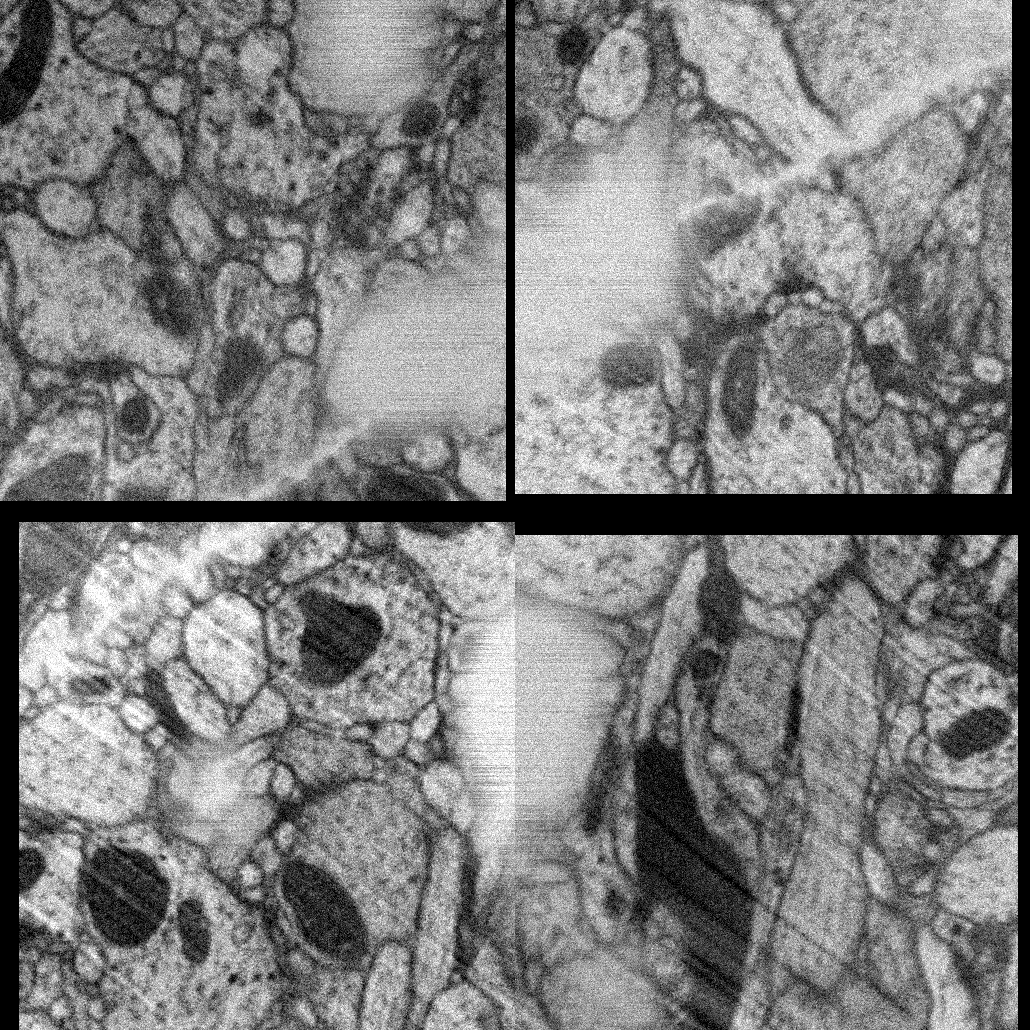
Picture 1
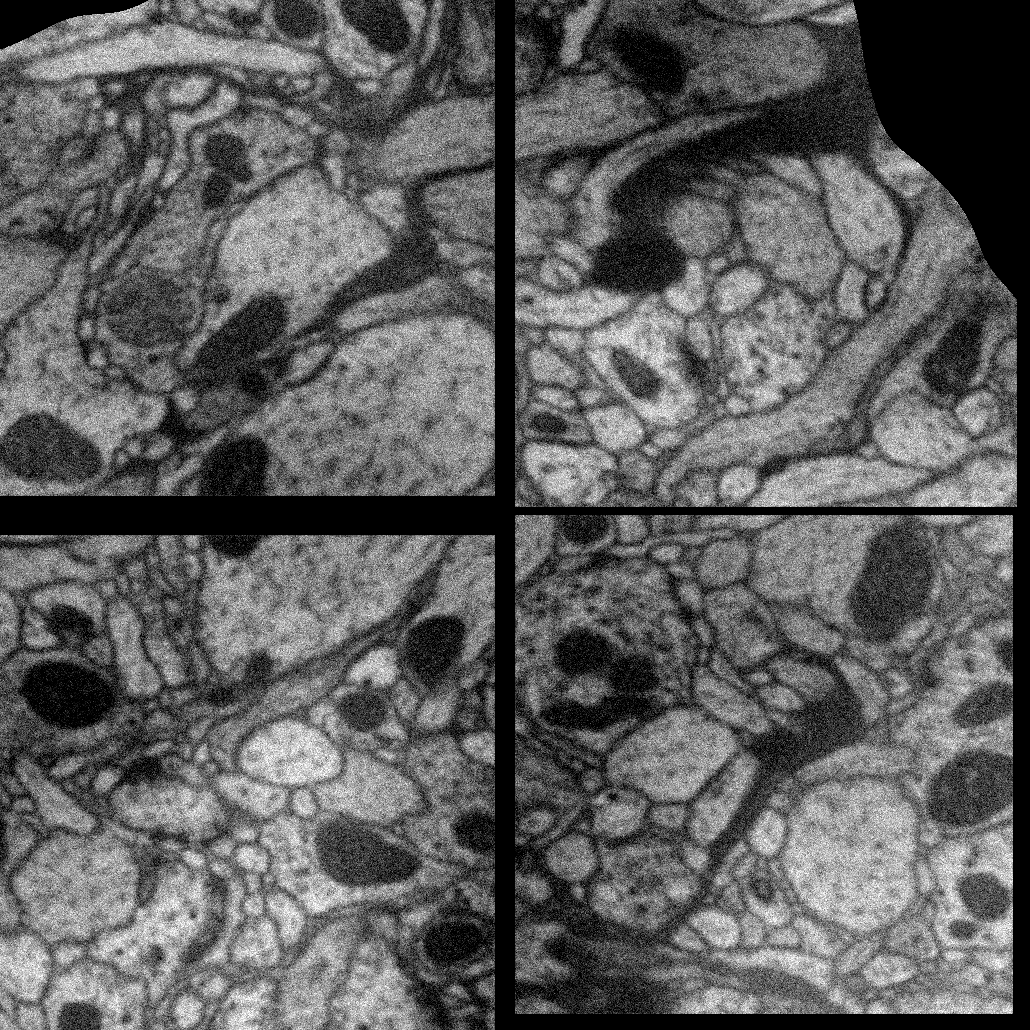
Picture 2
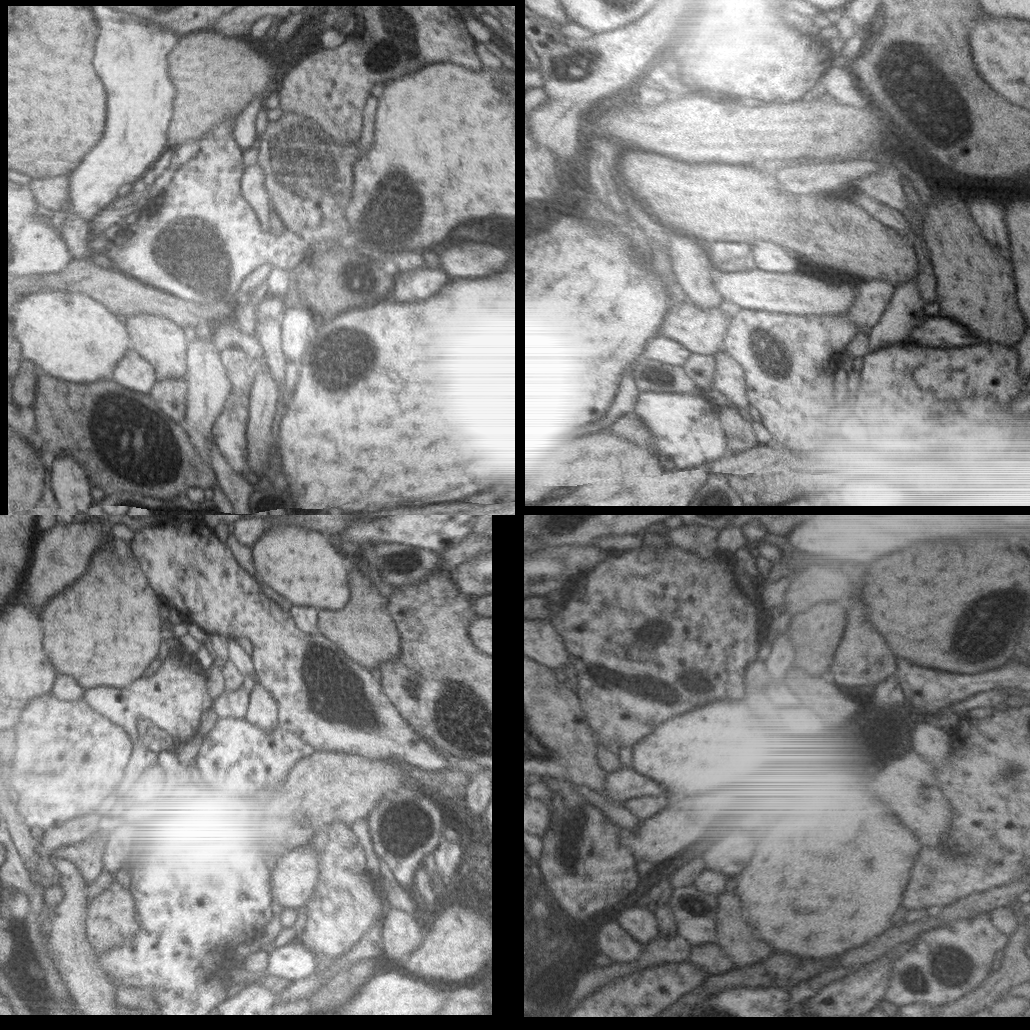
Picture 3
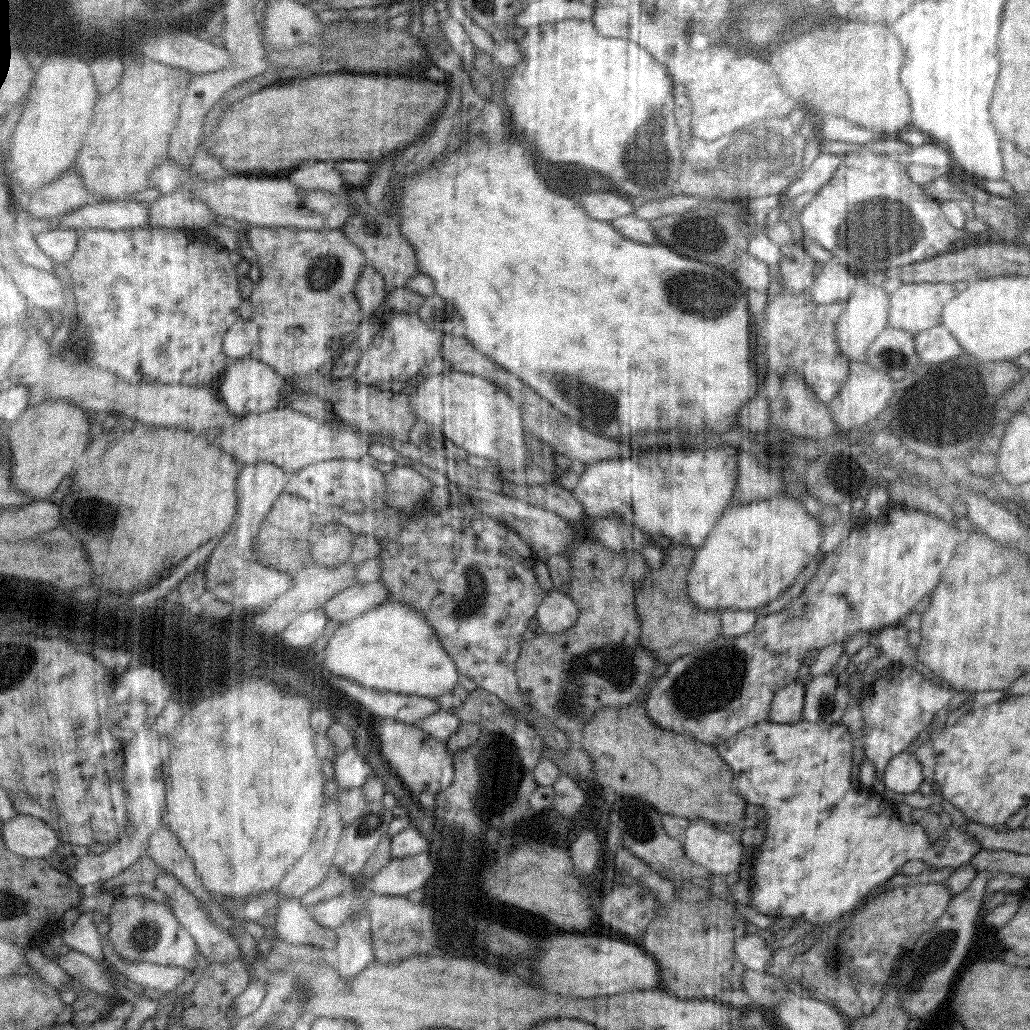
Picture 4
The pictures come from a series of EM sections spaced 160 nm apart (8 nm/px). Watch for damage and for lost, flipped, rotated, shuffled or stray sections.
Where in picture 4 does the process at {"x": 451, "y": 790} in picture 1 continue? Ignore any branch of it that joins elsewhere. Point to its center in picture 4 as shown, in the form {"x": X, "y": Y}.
{"x": 247, "y": 387}

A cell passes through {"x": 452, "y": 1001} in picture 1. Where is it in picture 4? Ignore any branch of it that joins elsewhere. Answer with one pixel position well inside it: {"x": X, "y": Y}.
{"x": 47, "y": 441}

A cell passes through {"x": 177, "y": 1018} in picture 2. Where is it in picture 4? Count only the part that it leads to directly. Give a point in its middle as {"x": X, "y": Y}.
{"x": 901, "y": 775}

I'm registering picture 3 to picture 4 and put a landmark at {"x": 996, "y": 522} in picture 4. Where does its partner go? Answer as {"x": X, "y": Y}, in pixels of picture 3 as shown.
{"x": 105, "y": 517}

